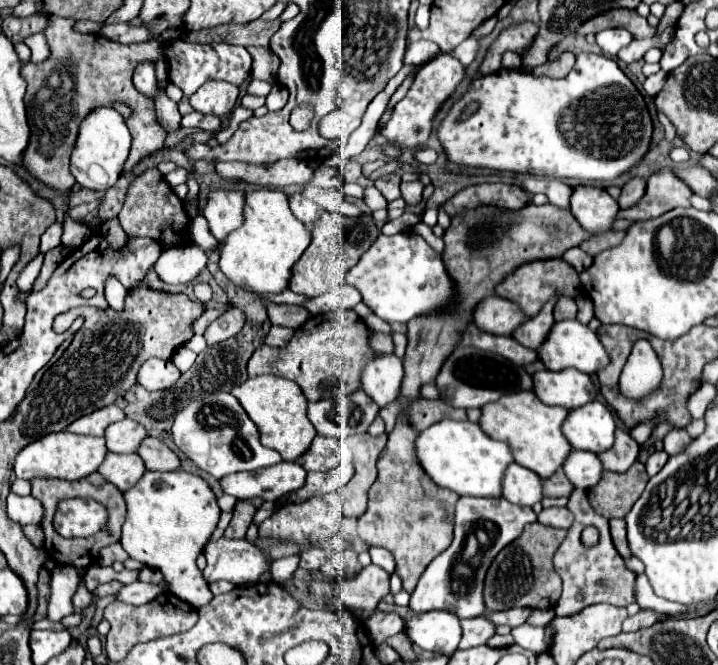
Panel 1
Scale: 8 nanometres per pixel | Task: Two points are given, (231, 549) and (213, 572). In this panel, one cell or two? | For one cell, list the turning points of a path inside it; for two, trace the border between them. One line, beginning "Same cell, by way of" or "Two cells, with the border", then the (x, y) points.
Same cell, by way of (223, 563)

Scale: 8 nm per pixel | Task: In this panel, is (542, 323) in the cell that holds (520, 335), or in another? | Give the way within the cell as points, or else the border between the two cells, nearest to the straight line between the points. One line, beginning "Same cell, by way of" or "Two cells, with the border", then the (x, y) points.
Same cell, by way of (531, 327)

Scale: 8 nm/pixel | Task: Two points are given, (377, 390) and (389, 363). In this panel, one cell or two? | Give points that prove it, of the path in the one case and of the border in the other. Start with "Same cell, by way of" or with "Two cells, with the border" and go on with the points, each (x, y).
Same cell, by way of (384, 388)

